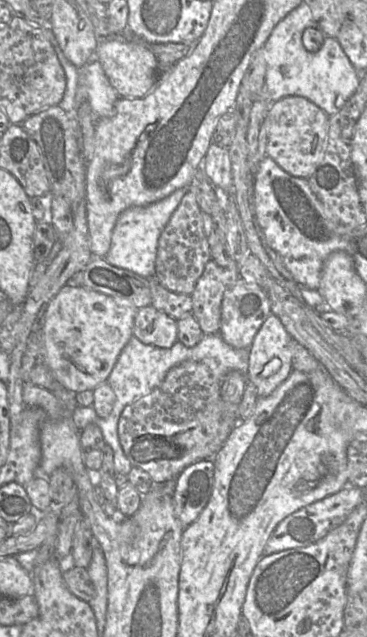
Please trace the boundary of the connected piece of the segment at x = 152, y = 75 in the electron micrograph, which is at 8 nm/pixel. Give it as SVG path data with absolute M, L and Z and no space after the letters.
M125 31L120 36L99 41L94 58L100 62L106 77L119 97L142 98L155 87L159 79L162 67L142 41L129 31Z

